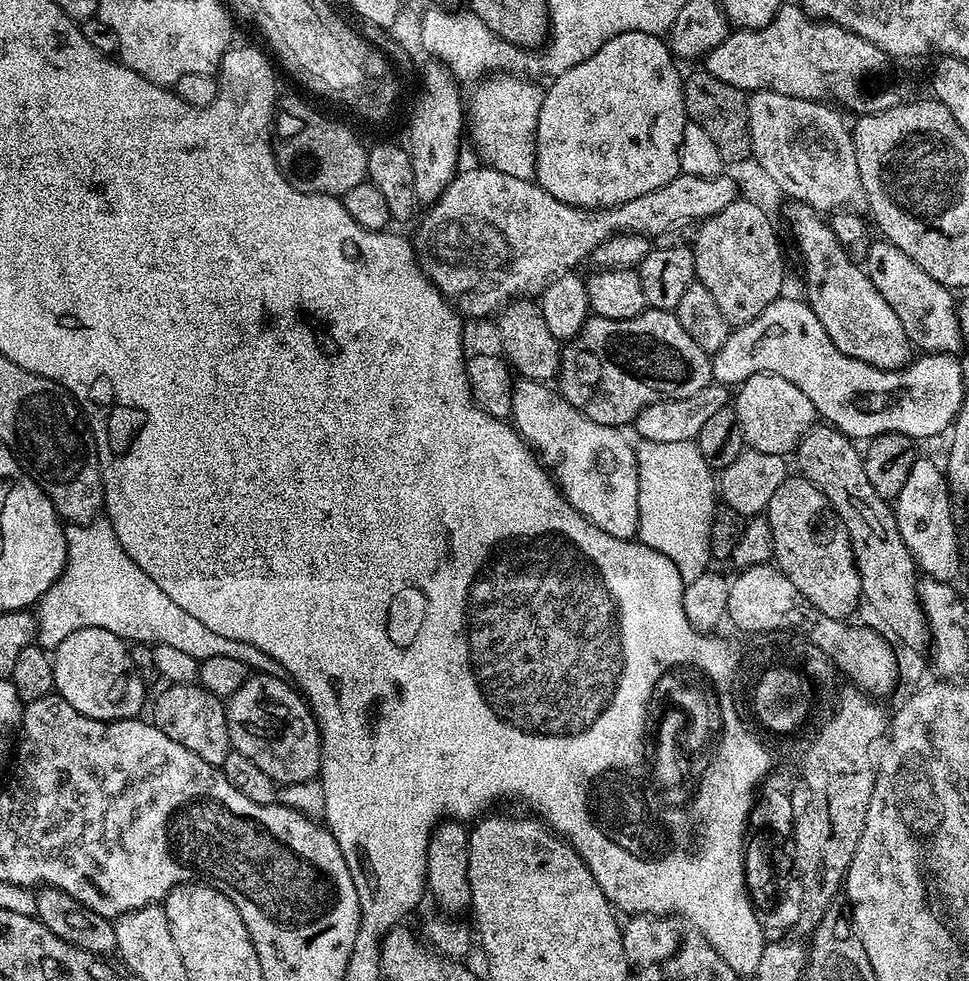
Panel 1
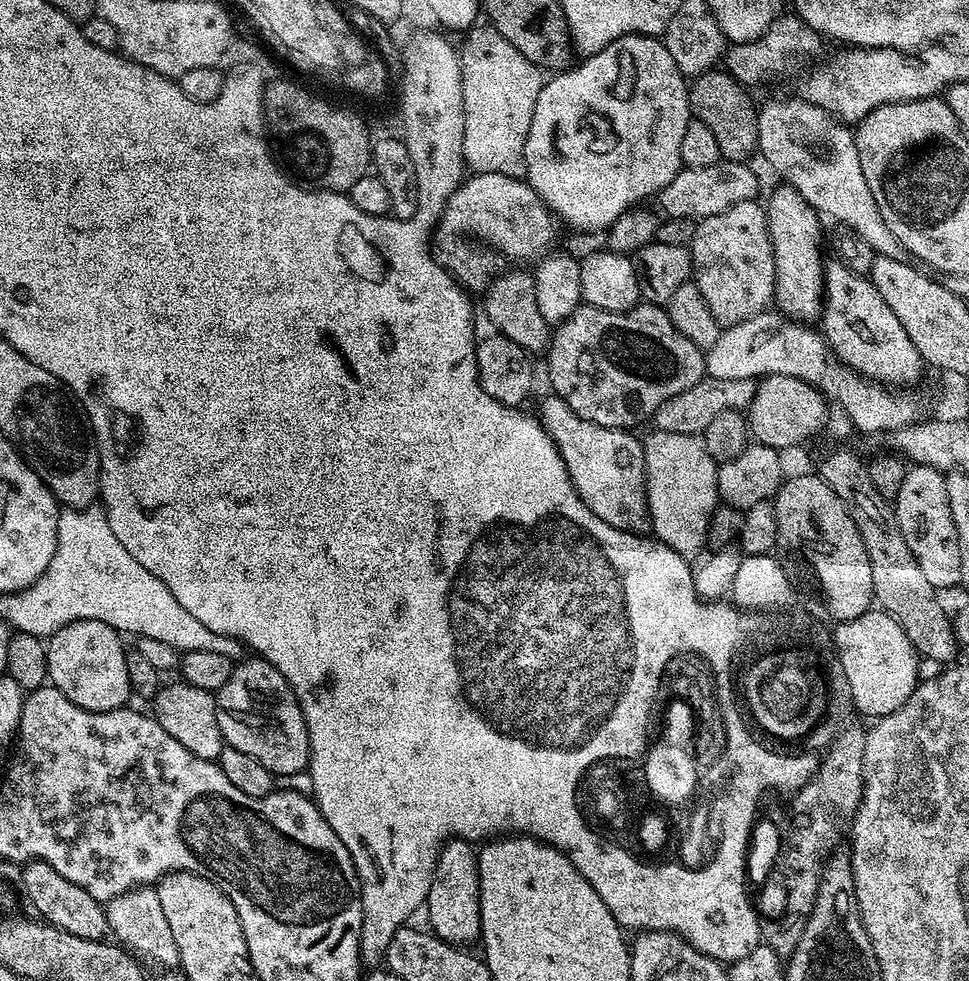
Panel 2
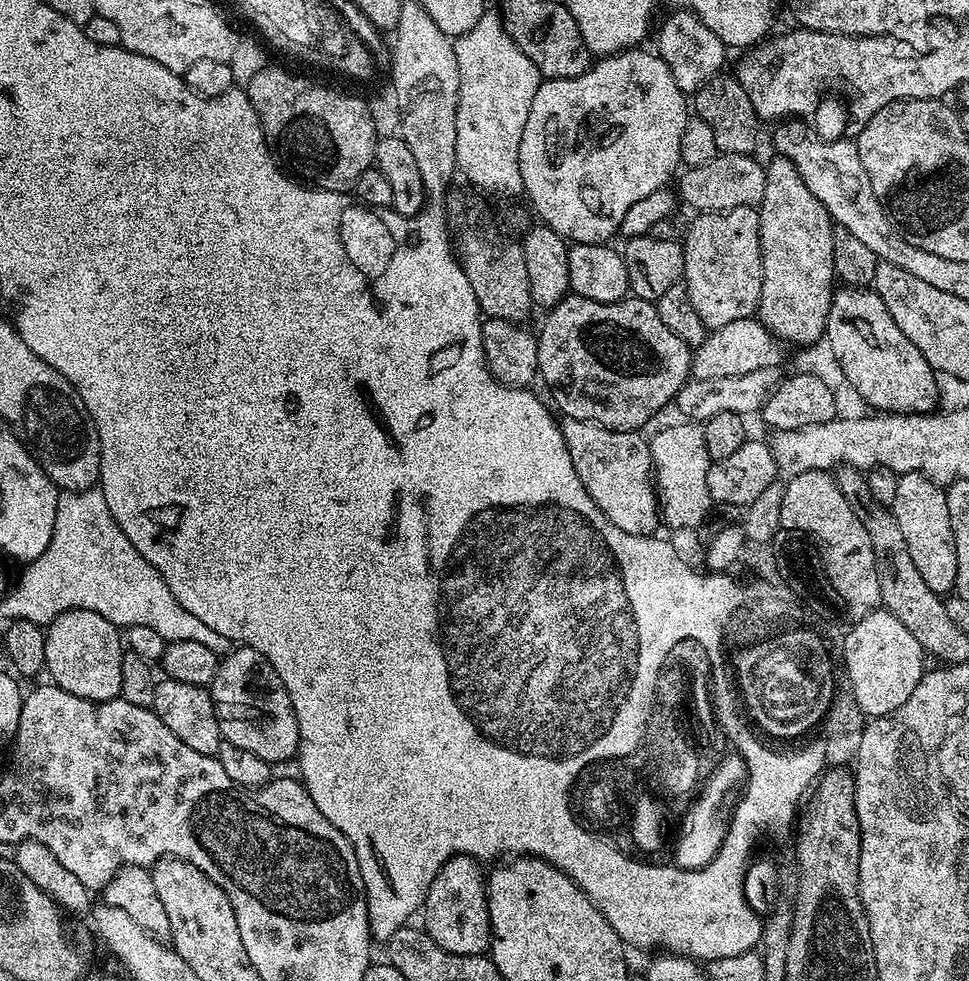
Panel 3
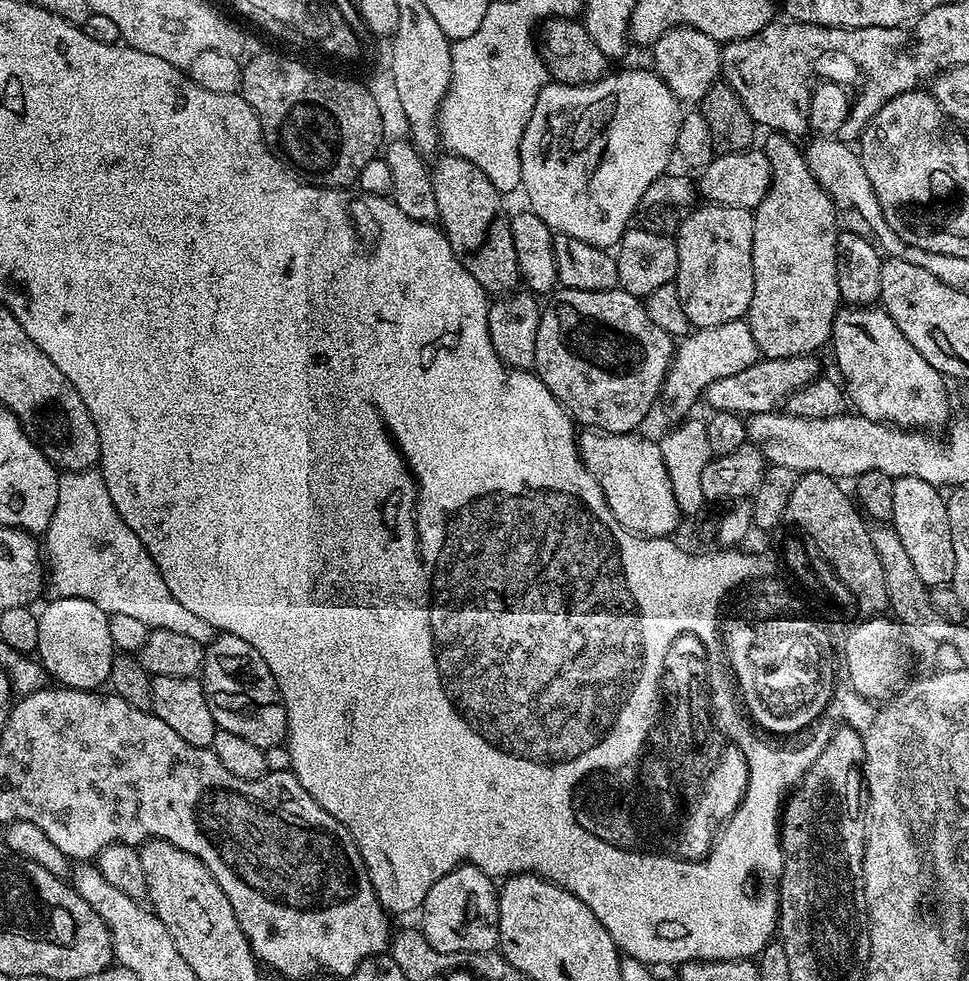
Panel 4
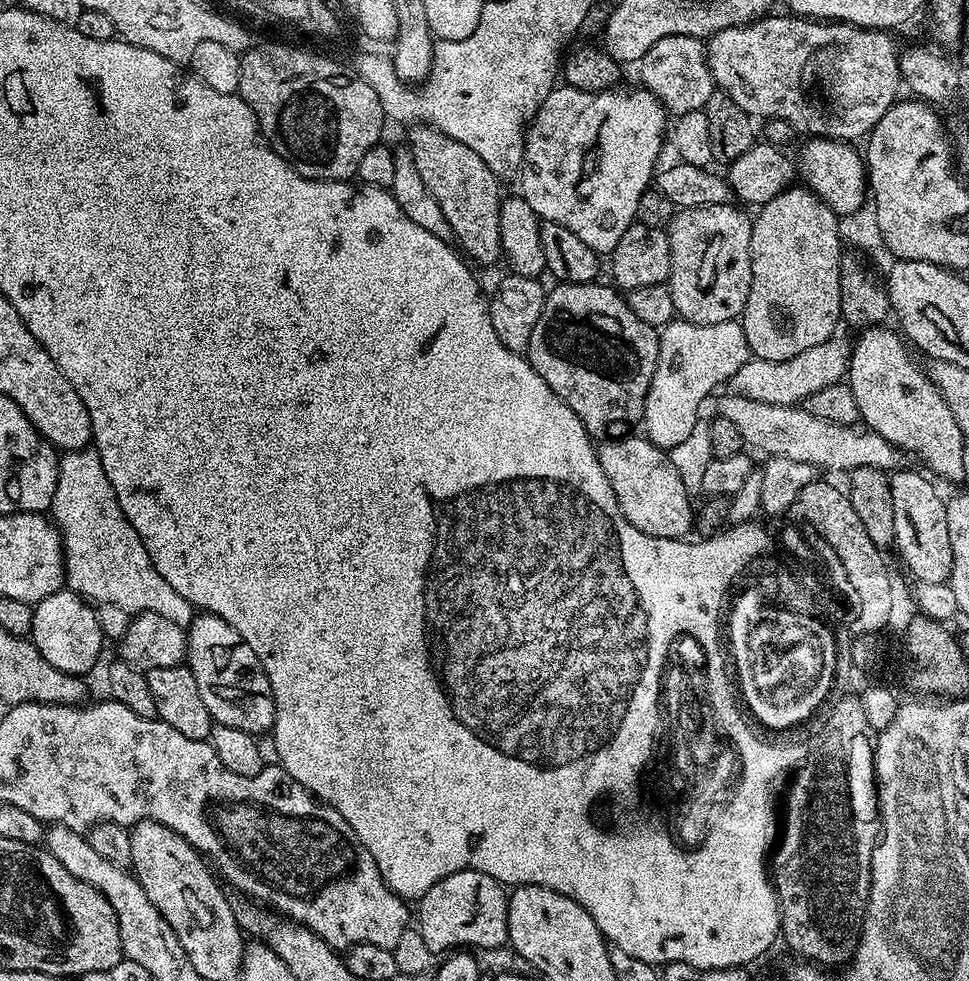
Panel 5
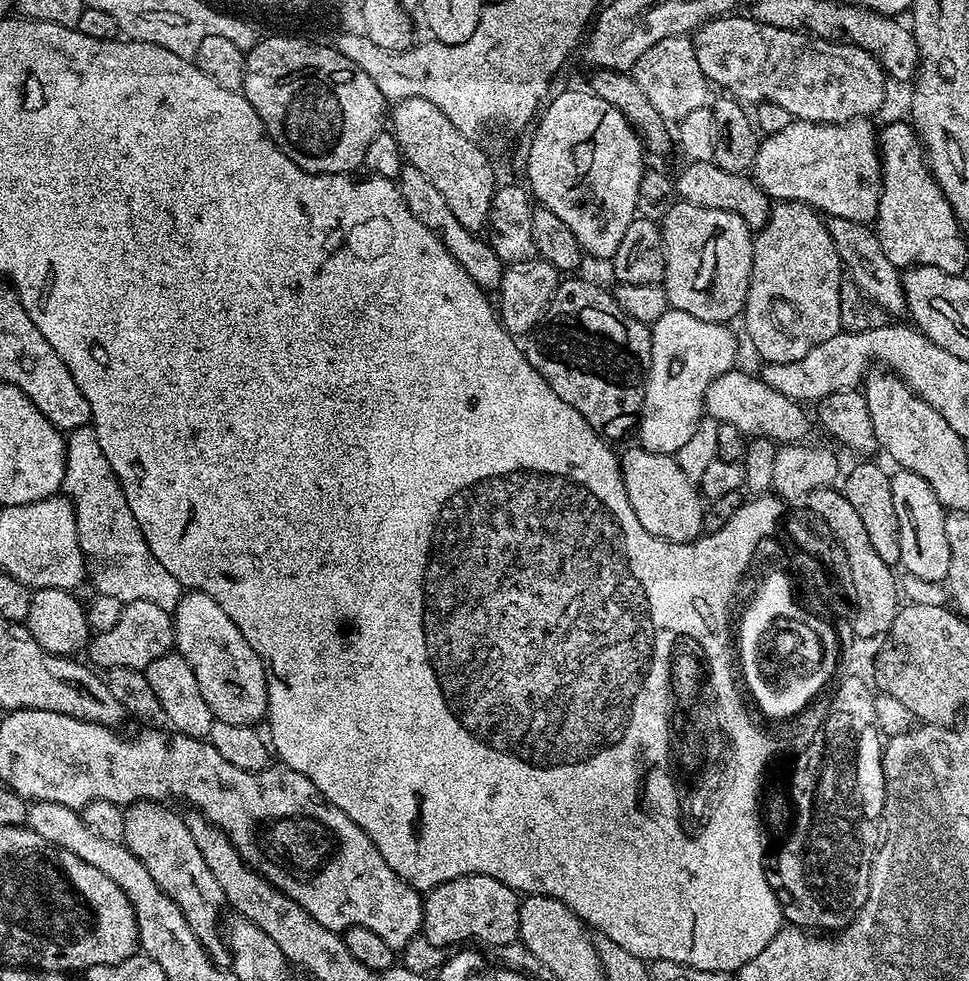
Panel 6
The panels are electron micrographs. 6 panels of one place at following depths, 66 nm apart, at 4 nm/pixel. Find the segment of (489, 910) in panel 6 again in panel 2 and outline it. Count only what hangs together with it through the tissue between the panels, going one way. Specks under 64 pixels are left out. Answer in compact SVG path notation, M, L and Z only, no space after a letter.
M450 838L441 848L426 901L427 927L439 940L457 946L472 946L480 940L480 887L478 886L477 849L473 841Z

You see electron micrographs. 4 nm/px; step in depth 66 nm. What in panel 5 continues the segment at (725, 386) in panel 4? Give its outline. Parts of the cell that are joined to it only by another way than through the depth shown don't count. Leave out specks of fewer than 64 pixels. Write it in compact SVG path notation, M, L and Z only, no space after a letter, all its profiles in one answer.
M831 338L785 361L764 361L749 358L730 381L730 388L737 396L745 396L758 402L770 402L778 406L796 406L808 400L810 394L826 390L826 386L841 383L848 374L848 360L852 357L849 341Z

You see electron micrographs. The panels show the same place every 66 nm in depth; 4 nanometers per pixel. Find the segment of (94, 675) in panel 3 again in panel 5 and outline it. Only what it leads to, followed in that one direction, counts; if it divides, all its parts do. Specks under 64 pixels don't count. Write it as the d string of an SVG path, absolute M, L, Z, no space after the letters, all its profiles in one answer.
M61 590L42 598L32 609L32 645L50 662L66 674L84 676L100 660L100 651L106 645L104 631L96 617L96 608L76 592Z

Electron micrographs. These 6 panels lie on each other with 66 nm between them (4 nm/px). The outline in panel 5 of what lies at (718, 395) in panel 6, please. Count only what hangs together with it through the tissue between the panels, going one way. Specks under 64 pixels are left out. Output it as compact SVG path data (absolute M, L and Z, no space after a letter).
M727 395L720 400L719 415L734 422L749 449L757 448L760 452L768 452L764 454L769 457L794 458L796 462L806 462L817 470L833 468L836 472L844 472L843 474L851 473L852 469L862 466L885 470L897 467L897 449L893 448L890 442L886 442L886 438L867 427L826 422L810 414L802 406L778 406L770 402L751 400L745 396Z

